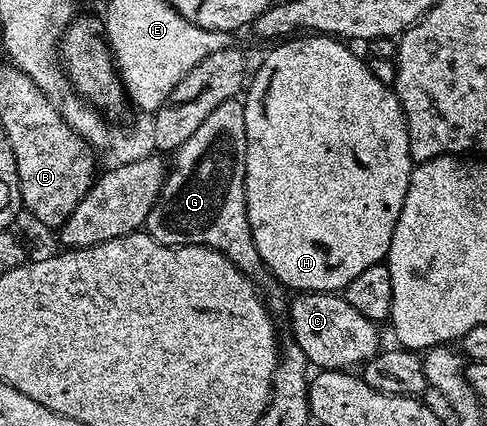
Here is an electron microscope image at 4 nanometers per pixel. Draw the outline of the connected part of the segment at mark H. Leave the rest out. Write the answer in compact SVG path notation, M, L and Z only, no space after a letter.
M309 33L304 37L306 39L289 37L270 46L273 48L266 53L265 60L257 67L257 72L254 75L252 72L247 90L243 95L247 125L247 149L245 150L247 221L251 225L255 249L259 249L259 257L265 263L266 272L276 279L280 286L293 293L307 291L341 293L358 273L363 273L363 269L371 269L371 265L382 262L388 256L391 237L395 233L395 225L399 221L403 201L407 197L407 185L411 181L415 164L409 152L405 114L397 99L397 92L392 86L379 81L379 77L371 73L368 62L364 58L361 60L349 48L352 46L348 42L320 33Z

